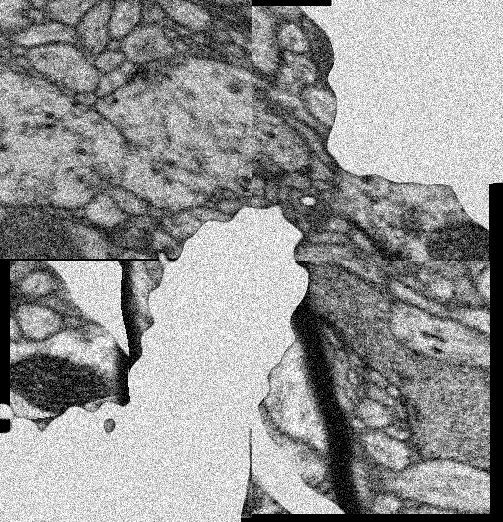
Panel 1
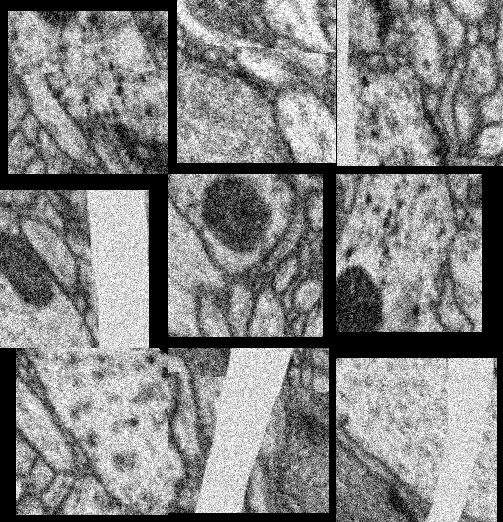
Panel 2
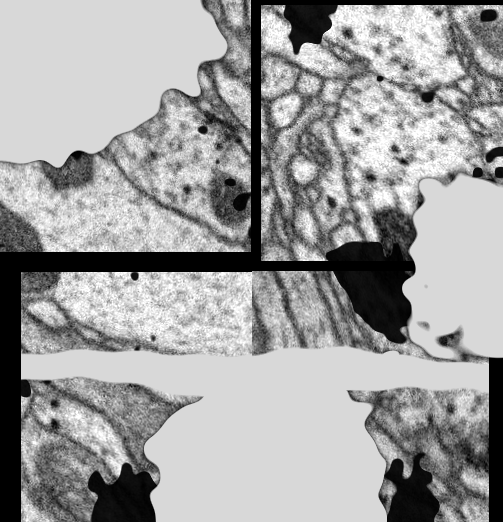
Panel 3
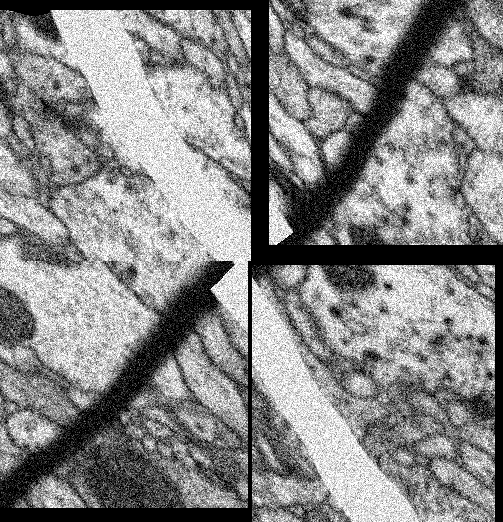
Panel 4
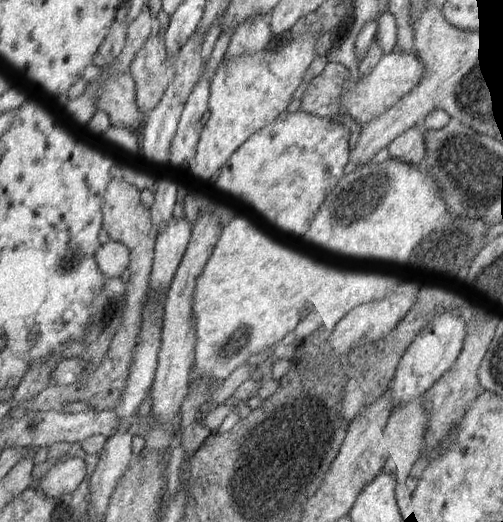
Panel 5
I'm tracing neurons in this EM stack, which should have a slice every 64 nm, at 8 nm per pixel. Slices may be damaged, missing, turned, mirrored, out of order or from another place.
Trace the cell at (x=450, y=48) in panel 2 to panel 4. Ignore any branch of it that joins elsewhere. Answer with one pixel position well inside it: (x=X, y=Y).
(x=201, y=58)

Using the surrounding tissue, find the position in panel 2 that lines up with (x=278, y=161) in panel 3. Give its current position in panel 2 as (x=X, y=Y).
(x=308, y=189)

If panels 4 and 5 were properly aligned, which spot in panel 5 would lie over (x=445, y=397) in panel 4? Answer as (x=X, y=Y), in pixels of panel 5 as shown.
(x=2, y=403)

